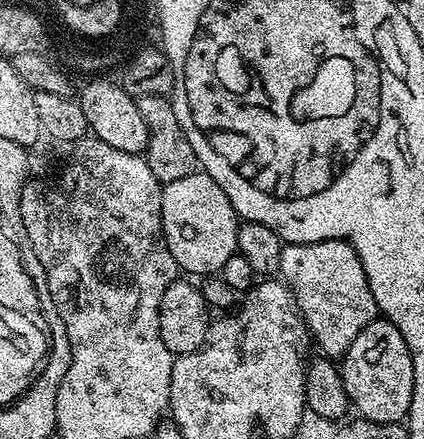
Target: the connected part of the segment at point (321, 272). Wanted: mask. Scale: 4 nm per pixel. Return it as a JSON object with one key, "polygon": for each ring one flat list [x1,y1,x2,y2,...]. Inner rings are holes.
{"polygon":[[341,238,322,240,321,242,290,242,282,248,279,277,292,292,313,343,320,345,319,353,329,360,343,359,344,354,354,344,354,336,366,328,378,316,374,292,370,292,370,284,366,280,366,272,362,268,362,260,358,252]]}

